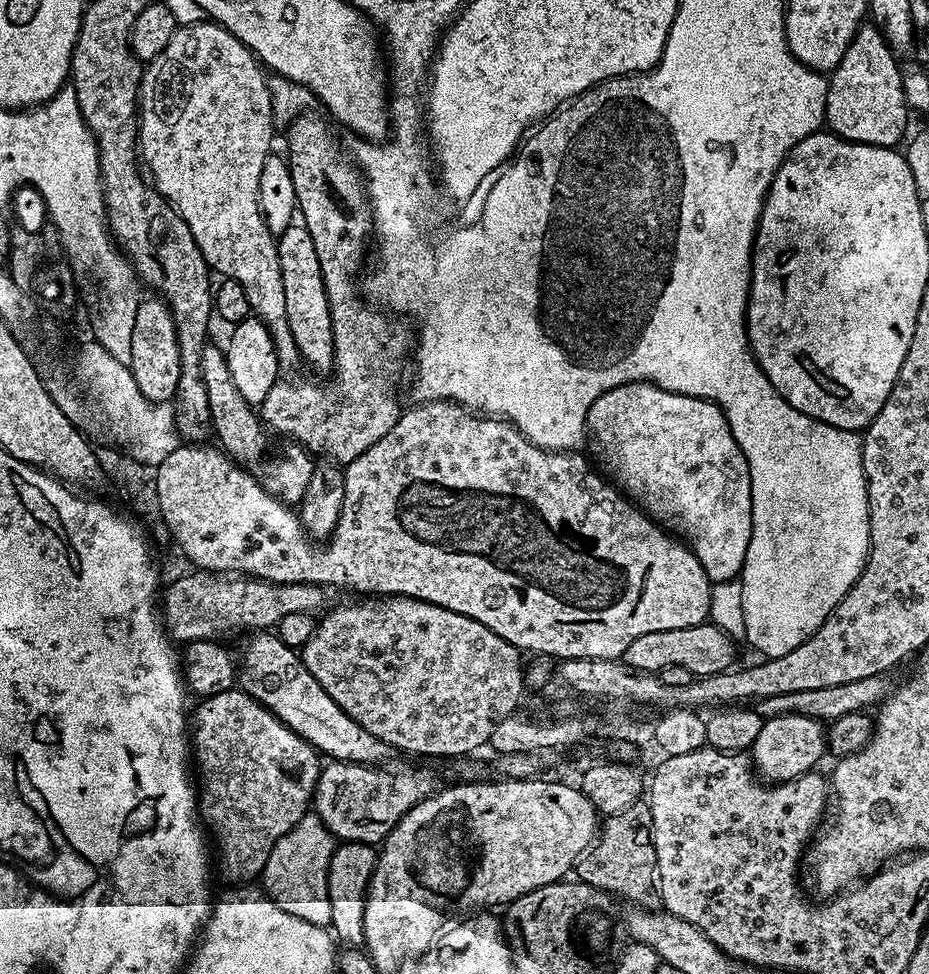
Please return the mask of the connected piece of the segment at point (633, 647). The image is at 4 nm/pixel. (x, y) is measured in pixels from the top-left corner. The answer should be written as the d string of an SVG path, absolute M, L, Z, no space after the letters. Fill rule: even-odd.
M711 622L678 630L654 630L650 634L634 638L634 642L630 642L630 646L624 651L622 660L638 672L659 674L666 666L682 666L683 669L690 670L694 678L713 676L733 667L732 659L736 656L736 648L728 636L731 635L725 629Z

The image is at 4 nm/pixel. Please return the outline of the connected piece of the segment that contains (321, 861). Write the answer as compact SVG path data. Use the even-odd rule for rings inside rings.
M315 814L303 816L282 839L270 850L270 858L262 873L263 891L286 914L310 922L319 928L328 928L330 918L330 894L328 893L328 867L332 851L338 847L337 841L328 831L320 817Z

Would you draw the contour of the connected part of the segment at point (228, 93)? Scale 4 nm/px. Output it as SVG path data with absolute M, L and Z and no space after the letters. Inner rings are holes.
M201 22L177 27L174 38L170 38L170 42L166 42L166 50L162 50L162 54L158 54L158 58L147 61L144 76L140 80L140 102L138 105L139 159L142 161L156 191L168 199L168 203L184 219L186 226L190 226L190 234L194 234L194 242L198 246L198 250L202 250L202 258L208 263L209 269L213 273L221 272L219 275L223 279L238 282L238 286L242 286L242 290L246 290L246 298L252 307L251 315L259 319L268 328L276 347L279 371L288 374L291 373L288 372L291 368L301 367L302 359L287 325L285 287L282 286L282 269L279 266L278 250L276 249L277 237L273 236L271 230L266 226L264 216L260 212L260 195L258 194L258 182L262 178L262 162L266 162L266 158L273 151L272 124L274 125L272 95L268 89L265 69L261 67L256 57L252 55L251 50L238 37L230 34L225 28L221 28L219 24Z

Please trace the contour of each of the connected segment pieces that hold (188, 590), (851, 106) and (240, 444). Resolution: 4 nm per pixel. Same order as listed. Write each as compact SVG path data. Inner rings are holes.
M193 571L193 576L176 580L162 592L162 619L173 641L215 640L228 642L235 632L256 634L261 630L275 629L286 618L286 614L299 612L315 613L316 608L326 604L325 589L318 584L271 584L268 580L257 580L250 576L221 574L219 572Z
M862 26L856 31L846 54L842 54L842 62L838 62L838 66L832 69L828 76L824 118L831 131L844 140L879 148L896 148L899 140L905 139L904 131L908 128L910 109L902 90L902 68L899 63L896 65L896 60L898 60L897 53L893 52L892 47L884 41L884 33L879 28Z
M208 346L204 349L202 362L200 363L200 377L206 386L210 428L214 436L216 432L217 438L220 439L218 441L219 447L227 452L237 464L243 466L271 496L277 496L283 504L289 506L299 505L301 498L306 493L306 486L310 483L310 476L316 468L313 455L308 449L296 443L295 440L277 438L265 428L257 409L253 405L248 404L245 398L242 398L242 394L238 392L238 387L231 380L230 366L227 365L225 349L220 346L219 348L212 347Z

